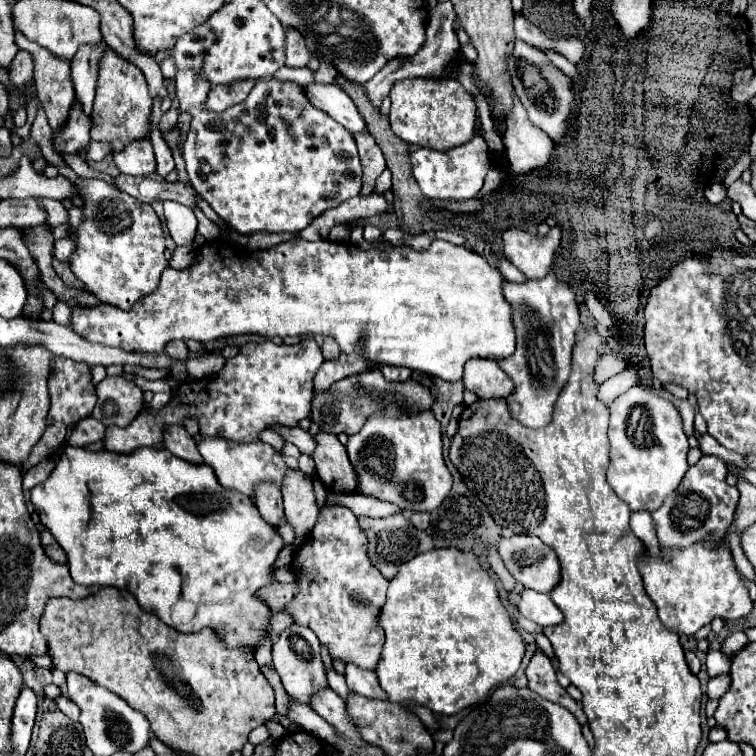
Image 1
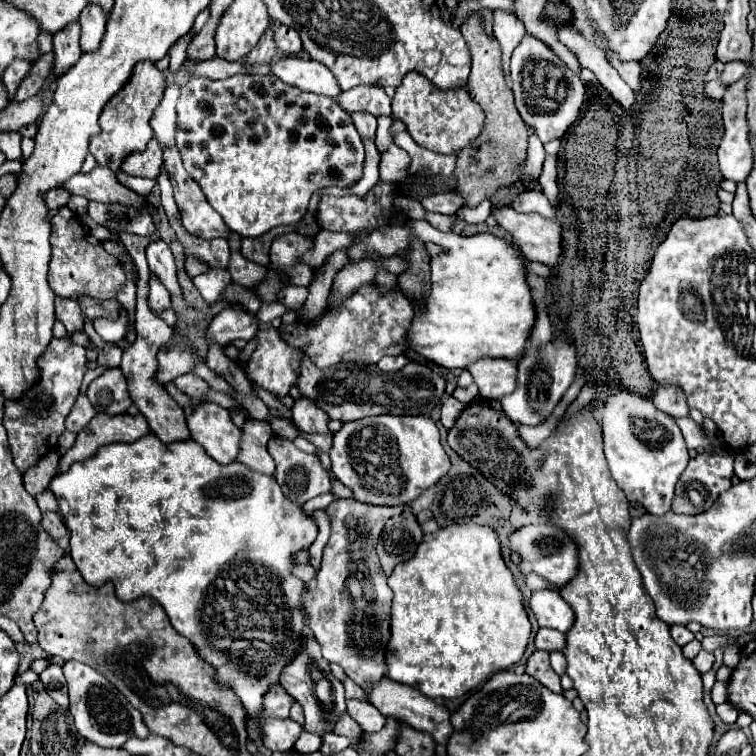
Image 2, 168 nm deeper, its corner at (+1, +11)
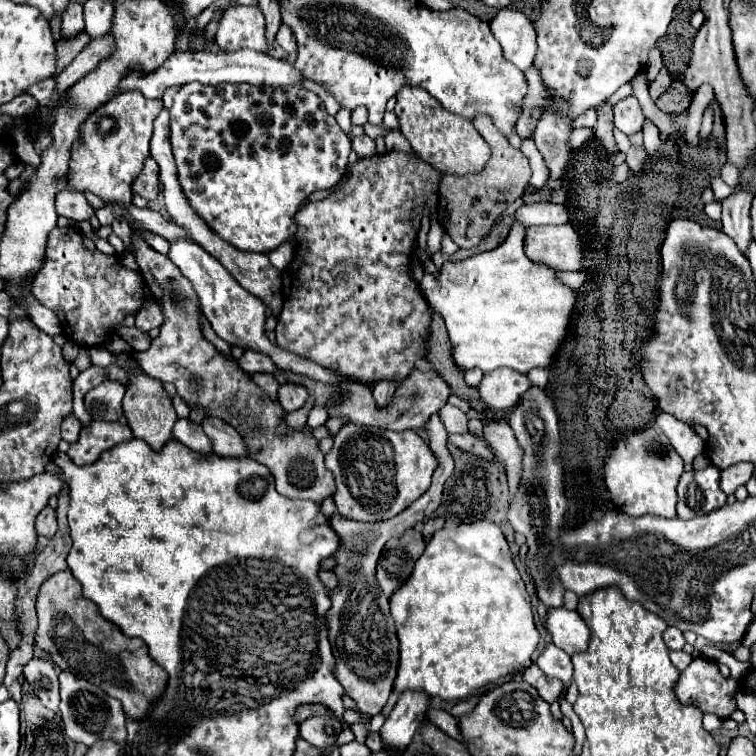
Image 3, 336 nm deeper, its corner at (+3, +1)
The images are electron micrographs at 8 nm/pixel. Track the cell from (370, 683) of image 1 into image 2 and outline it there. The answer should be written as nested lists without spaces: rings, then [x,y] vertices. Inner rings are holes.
[[[383,677],[383,681],[379,681],[379,685],[375,685],[375,689],[371,693],[367,693],[369,701],[383,713],[383,715],[395,715],[399,717],[403,723],[415,727],[417,731],[429,733],[439,745],[447,745],[453,729],[449,723],[449,711],[445,705],[439,705],[437,701],[423,697],[419,691],[407,687],[407,685],[399,685],[395,681],[391,681],[389,677]]]

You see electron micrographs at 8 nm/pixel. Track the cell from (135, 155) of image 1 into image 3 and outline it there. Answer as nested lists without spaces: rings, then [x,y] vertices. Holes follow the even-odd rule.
[[[153,157],[145,159],[143,171],[135,177],[133,193],[141,195],[141,197],[145,197],[149,201],[159,195],[159,171],[157,171],[157,163],[155,163]]]

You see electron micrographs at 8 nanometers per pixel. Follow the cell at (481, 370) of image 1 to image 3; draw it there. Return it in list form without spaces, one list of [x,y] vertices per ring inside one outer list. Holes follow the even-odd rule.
[[[495,369],[481,379],[477,391],[481,401],[489,409],[511,409],[519,397],[531,387],[531,381],[527,375],[517,373],[513,369]]]

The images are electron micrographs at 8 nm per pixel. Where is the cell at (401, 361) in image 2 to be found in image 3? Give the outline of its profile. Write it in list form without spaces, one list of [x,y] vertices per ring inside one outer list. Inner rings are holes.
[[[381,379],[381,381],[377,381],[373,385],[373,397],[375,397],[377,405],[385,407],[391,401],[395,389],[397,389],[397,381],[395,379]]]

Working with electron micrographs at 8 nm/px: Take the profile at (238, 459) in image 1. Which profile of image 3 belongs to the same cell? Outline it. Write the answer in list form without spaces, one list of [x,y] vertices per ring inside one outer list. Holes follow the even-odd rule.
[[[179,419],[173,427],[173,437],[187,445],[191,451],[213,455],[211,439],[205,435],[201,423],[193,423],[191,419]]]

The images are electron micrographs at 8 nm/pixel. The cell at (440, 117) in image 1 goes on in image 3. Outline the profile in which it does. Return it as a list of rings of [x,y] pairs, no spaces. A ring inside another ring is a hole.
[[[403,87],[397,93],[395,115],[399,119],[399,129],[411,143],[413,151],[437,171],[465,175],[481,171],[485,167],[491,151],[485,139],[477,135],[473,121],[461,119],[461,115],[445,111],[445,107],[441,107],[441,103],[437,103],[437,99],[433,99],[427,91],[421,91],[421,87]]]

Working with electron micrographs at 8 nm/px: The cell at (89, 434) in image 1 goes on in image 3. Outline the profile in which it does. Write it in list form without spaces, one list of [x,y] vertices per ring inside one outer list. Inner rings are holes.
[[[71,413],[63,419],[63,425],[61,425],[61,437],[67,441],[67,443],[75,443],[79,439],[79,431],[81,431],[81,421]]]

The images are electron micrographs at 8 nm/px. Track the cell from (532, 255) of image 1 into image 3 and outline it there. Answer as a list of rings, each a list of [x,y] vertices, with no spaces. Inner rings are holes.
[[[569,223],[559,227],[527,227],[525,253],[529,259],[535,259],[535,263],[555,271],[579,271],[585,263],[581,241]]]

